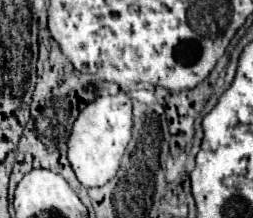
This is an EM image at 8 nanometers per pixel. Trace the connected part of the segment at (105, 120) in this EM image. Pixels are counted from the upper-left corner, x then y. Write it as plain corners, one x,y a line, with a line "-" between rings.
123,92
117,96
101,96
81,110
81,114
73,124
67,146
69,146
69,162
85,188
105,186
117,174
121,156
131,140
131,128
133,128
131,100

